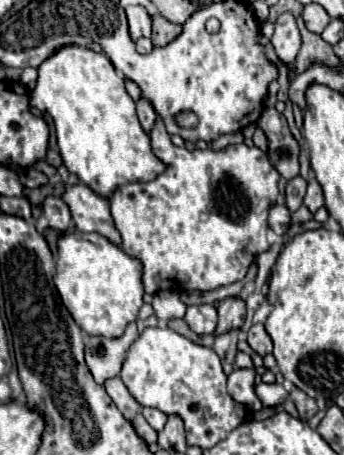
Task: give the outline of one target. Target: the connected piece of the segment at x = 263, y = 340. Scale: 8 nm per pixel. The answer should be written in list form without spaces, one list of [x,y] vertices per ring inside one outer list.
[[[254,324],[254,326],[250,328],[250,332],[248,332],[248,344],[250,344],[250,348],[252,348],[256,354],[260,354],[260,356],[266,356],[266,354],[272,352],[272,340],[270,340],[270,336],[266,334],[264,324]]]

